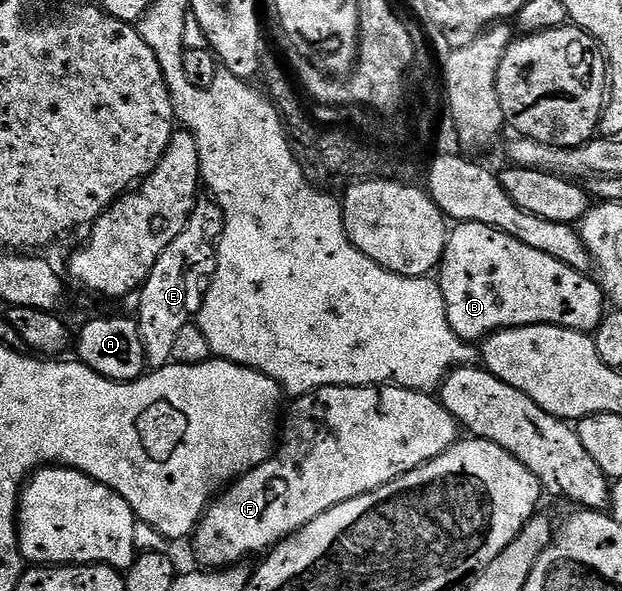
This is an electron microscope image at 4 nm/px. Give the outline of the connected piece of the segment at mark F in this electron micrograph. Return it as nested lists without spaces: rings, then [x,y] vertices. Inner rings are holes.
[[[326,386],[325,388],[315,388],[313,392],[307,392],[302,397],[291,401],[292,409],[287,409],[282,420],[282,443],[275,449],[274,455],[266,462],[262,462],[254,470],[232,481],[223,492],[219,493],[208,505],[203,518],[196,525],[194,541],[196,540],[196,552],[200,555],[199,567],[204,570],[225,570],[244,562],[247,556],[252,556],[255,552],[259,554],[267,553],[276,547],[282,540],[293,536],[295,532],[305,528],[318,514],[346,502],[350,498],[358,498],[362,494],[370,494],[390,482],[394,482],[399,476],[404,476],[410,470],[422,466],[427,460],[438,458],[456,443],[461,435],[462,429],[452,415],[440,405],[439,399],[435,395],[427,392],[416,392],[413,388],[398,388],[395,386],[369,386],[366,388],[343,388],[342,386]]]

